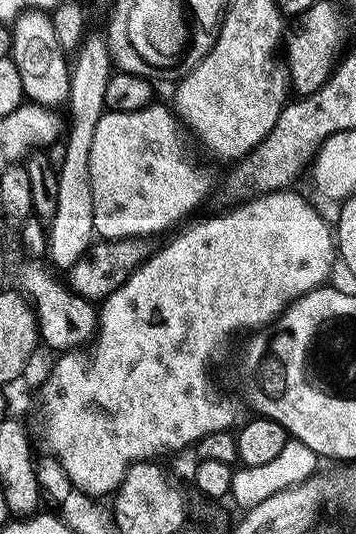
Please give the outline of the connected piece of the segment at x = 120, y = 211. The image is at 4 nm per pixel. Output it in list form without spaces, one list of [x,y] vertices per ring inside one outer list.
[[[160,102],[148,104],[145,108],[140,108],[138,112],[110,112],[105,110],[95,126],[95,134],[92,135],[92,143],[90,150],[90,192],[93,195],[93,220],[94,233],[98,237],[104,238],[106,241],[135,239],[137,237],[153,238],[156,232],[165,232],[172,224],[183,219],[188,212],[193,212],[205,200],[205,195],[209,192],[209,176],[201,168],[189,164],[189,160],[185,157],[185,152],[181,147],[184,146],[185,140],[181,137],[183,133],[182,125],[179,123],[177,116],[174,115],[172,107],[164,108]]]

